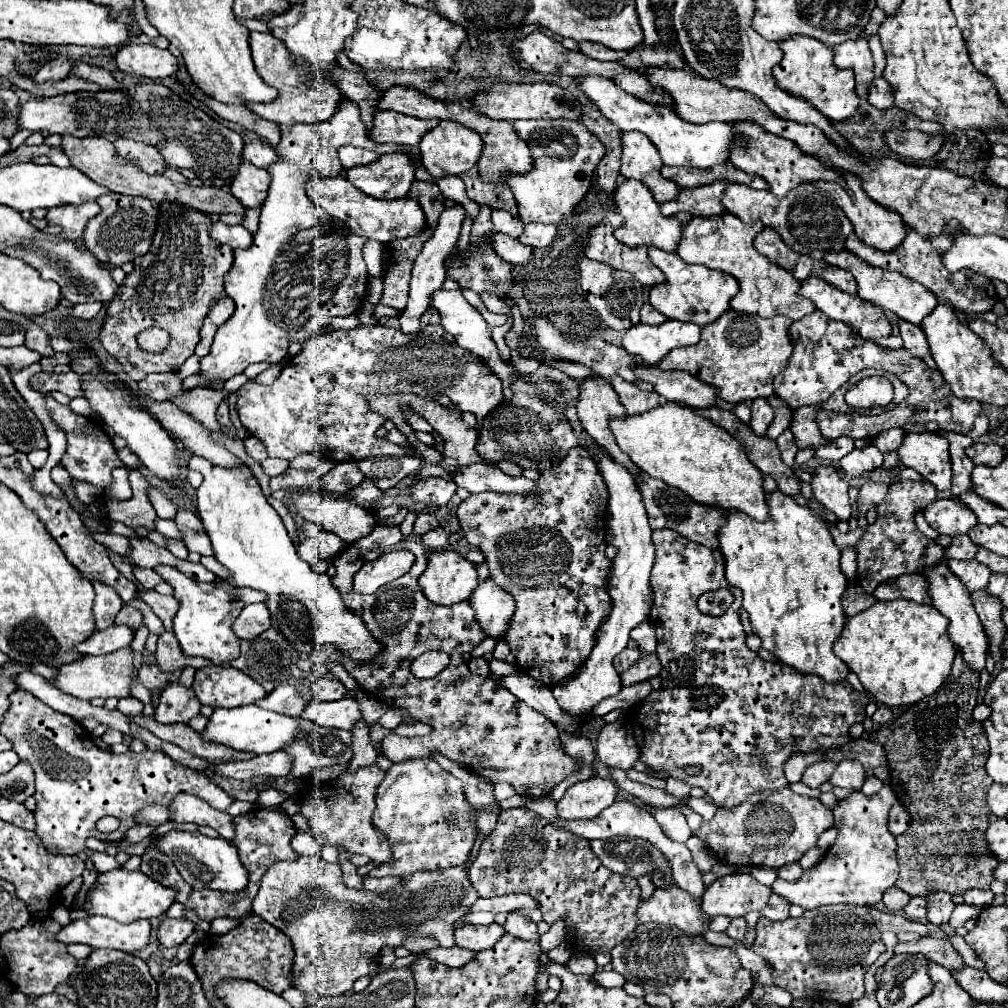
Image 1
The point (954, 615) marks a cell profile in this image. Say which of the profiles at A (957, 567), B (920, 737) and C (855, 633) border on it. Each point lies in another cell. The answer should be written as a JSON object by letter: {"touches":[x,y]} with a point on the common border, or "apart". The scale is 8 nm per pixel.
{"A":{"touches":[957,577]},"B":{"touches":[967,664]},"C":{"touches":[946,627]}}

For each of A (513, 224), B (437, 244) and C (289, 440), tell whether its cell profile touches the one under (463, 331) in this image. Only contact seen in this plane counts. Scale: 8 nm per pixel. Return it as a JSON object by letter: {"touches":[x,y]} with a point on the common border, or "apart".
{"A":"apart","B":{"touches":[432,296]},"C":{"touches":[472,352]}}

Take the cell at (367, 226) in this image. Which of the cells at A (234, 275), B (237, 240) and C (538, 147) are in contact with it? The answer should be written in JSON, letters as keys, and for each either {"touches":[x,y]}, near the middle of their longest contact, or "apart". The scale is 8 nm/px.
{"A":{"touches":[342,224]},"B":"apart","C":"apart"}

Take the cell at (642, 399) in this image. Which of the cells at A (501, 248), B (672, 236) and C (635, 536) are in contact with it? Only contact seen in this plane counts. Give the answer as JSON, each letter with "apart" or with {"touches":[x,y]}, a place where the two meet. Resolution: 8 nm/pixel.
{"A":"apart","B":"apart","C":"apart"}

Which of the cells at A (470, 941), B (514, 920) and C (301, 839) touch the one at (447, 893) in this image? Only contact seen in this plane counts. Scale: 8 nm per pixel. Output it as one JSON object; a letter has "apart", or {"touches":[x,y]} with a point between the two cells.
{"A":{"touches":[453,936]},"B":"apart","C":{"touches":[308,855]}}

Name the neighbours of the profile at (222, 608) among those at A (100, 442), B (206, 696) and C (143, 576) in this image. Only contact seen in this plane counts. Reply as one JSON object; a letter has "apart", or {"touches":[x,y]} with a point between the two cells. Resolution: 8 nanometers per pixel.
{"A":"apart","B":{"touches":[220,665]},"C":{"touches":[159,574]}}

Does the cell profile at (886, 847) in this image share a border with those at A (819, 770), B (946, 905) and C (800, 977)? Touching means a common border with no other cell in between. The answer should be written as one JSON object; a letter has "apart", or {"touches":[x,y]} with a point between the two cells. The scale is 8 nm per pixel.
{"A":"apart","B":"apart","C":{"touches":[839,903]}}

